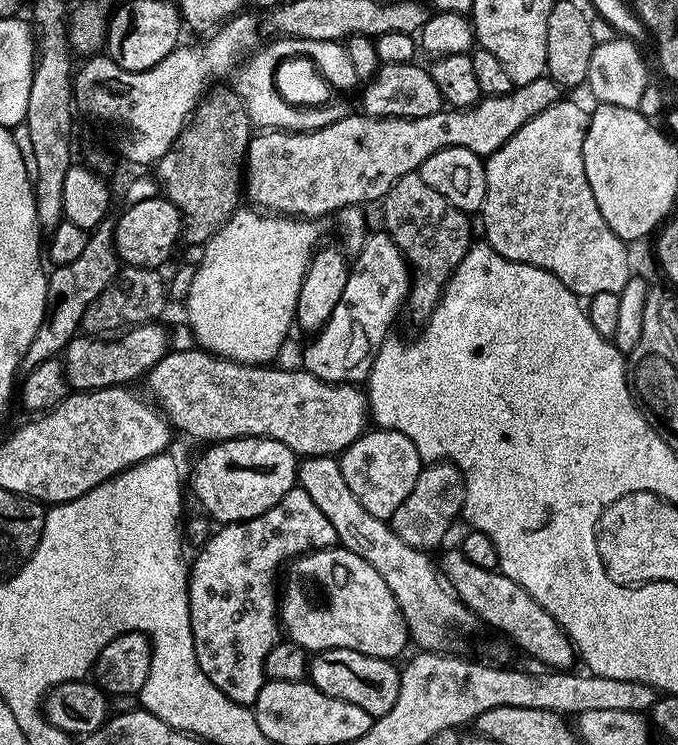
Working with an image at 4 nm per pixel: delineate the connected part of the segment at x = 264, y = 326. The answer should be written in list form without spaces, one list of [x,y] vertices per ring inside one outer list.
[[[251,211],[235,212],[203,245],[200,265],[188,288],[188,324],[203,351],[242,364],[268,366],[275,361],[288,331],[293,331],[298,290],[302,290],[312,254],[321,243],[320,228],[319,223],[303,218]]]

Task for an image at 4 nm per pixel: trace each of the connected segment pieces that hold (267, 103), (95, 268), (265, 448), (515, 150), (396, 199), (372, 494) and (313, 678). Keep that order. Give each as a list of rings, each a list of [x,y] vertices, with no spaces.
[[[276,38],[271,42],[273,44],[266,45],[267,43],[265,43],[259,50],[253,51],[239,65],[234,76],[234,81],[236,80],[234,91],[244,100],[248,117],[254,122],[255,127],[260,130],[312,132],[315,128],[333,124],[336,120],[336,111],[334,110],[333,112],[292,112],[292,108],[284,108],[284,104],[280,104],[280,100],[276,100],[276,92],[272,92],[272,83],[270,83],[272,64],[276,64],[276,56],[284,56],[284,52],[308,52],[308,56],[316,56],[316,60],[320,60],[320,65],[326,66],[328,76],[332,76],[332,80],[336,80],[336,84],[349,84],[352,89],[355,89],[358,78],[354,74],[354,66],[350,66],[347,47],[335,40],[322,42],[321,40]]]
[[[105,218],[96,228],[89,231],[86,247],[77,260],[53,267],[47,273],[48,309],[44,312],[44,324],[38,330],[34,342],[30,342],[24,355],[25,369],[38,366],[47,360],[57,359],[65,346],[81,331],[84,315],[88,313],[89,306],[105,290],[112,287],[118,275],[118,257],[112,237],[113,227],[113,221]]]
[[[238,437],[220,443],[209,443],[208,448],[196,460],[190,480],[190,496],[200,503],[205,517],[213,516],[217,525],[237,524],[240,520],[258,518],[277,504],[289,490],[298,484],[298,456],[282,442],[266,437]]]
[[[564,98],[557,99],[555,104],[552,104],[546,110],[542,110],[542,114],[530,118],[530,122],[526,122],[526,126],[522,126],[522,130],[518,130],[518,134],[514,134],[510,138],[510,142],[503,144],[493,156],[487,157],[484,166],[486,198],[482,209],[482,217],[484,216],[483,239],[495,252],[502,254],[502,258],[513,260],[519,264],[529,264],[530,266],[544,268],[551,276],[558,278],[562,282],[562,286],[566,286],[577,298],[587,298],[603,292],[620,292],[630,279],[630,272],[628,272],[629,245],[620,240],[618,234],[614,234],[614,230],[610,230],[606,218],[602,218],[602,210],[598,210],[594,190],[590,190],[590,182],[586,178],[586,166],[582,158],[582,142],[586,138],[589,115],[589,109],[584,109],[582,105],[571,104],[570,101],[564,100]]]
[[[419,172],[398,178],[398,182],[394,182],[392,189],[385,194],[382,207],[383,231],[394,238],[404,259],[415,269],[412,287],[408,290],[407,311],[412,311],[413,318],[419,322],[427,322],[438,306],[448,280],[456,273],[456,268],[474,243],[469,213],[458,210],[458,206],[446,202],[438,190],[426,186]]]
[[[387,430],[365,431],[339,454],[338,459],[342,478],[346,478],[346,486],[350,486],[354,498],[358,498],[358,502],[362,502],[374,518],[385,522],[391,521],[394,510],[410,498],[410,490],[414,490],[414,482],[418,482],[422,467],[418,450],[414,450],[414,442],[410,442],[406,434]]]
[[[345,648],[317,652],[308,665],[307,679],[318,690],[322,690],[322,694],[342,702],[351,702],[354,706],[362,706],[362,710],[366,710],[366,714],[373,718],[386,714],[390,706],[398,702],[400,668],[393,661],[374,658],[370,654]]]

